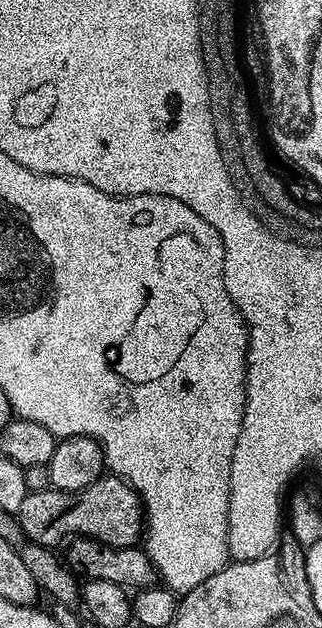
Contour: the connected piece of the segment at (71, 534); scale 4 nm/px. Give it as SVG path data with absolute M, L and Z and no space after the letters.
M113 474L103 475L101 480L92 482L92 486L79 492L59 492L57 490L27 492L16 517L27 541L31 544L40 544L48 549L53 549L61 540L66 542L71 538L95 540L105 544L107 548L132 548L144 536L144 509L141 498L138 497L133 486Z

